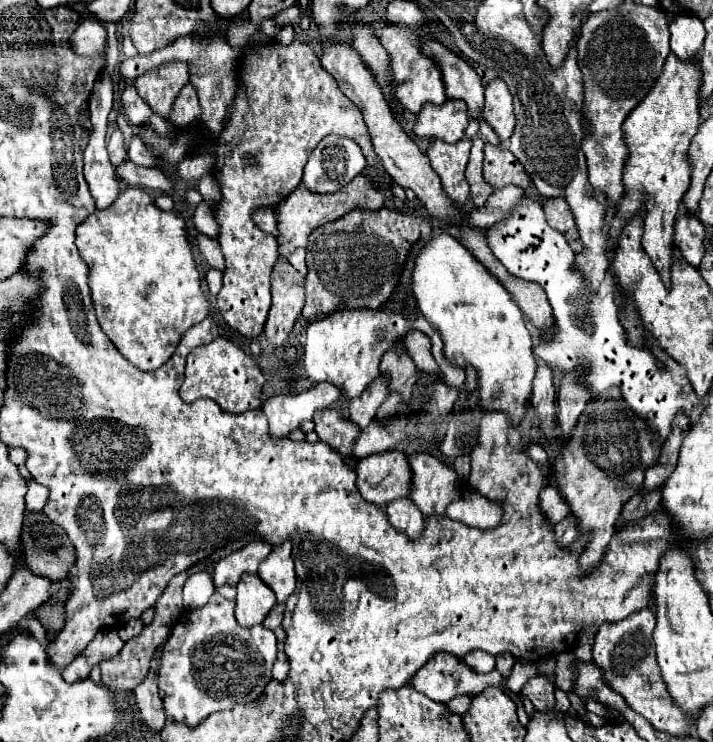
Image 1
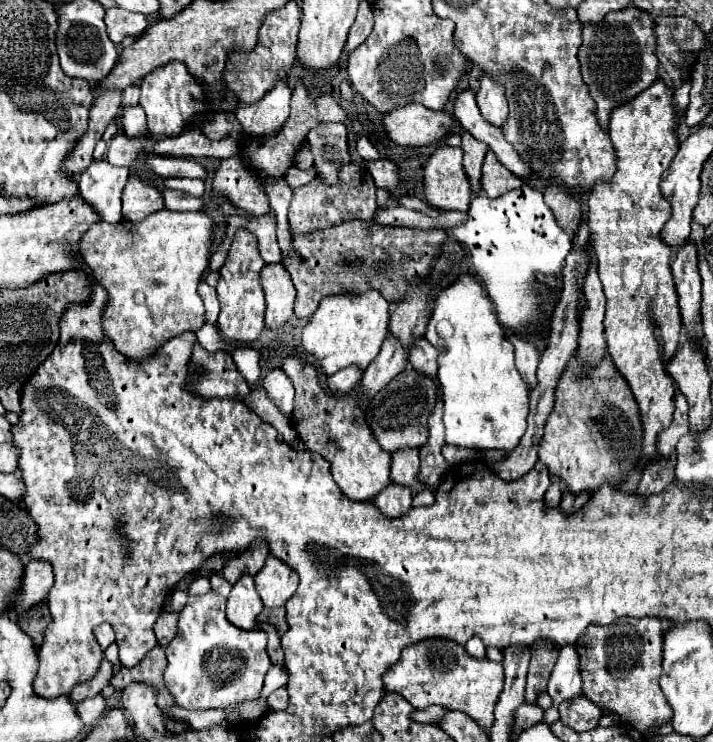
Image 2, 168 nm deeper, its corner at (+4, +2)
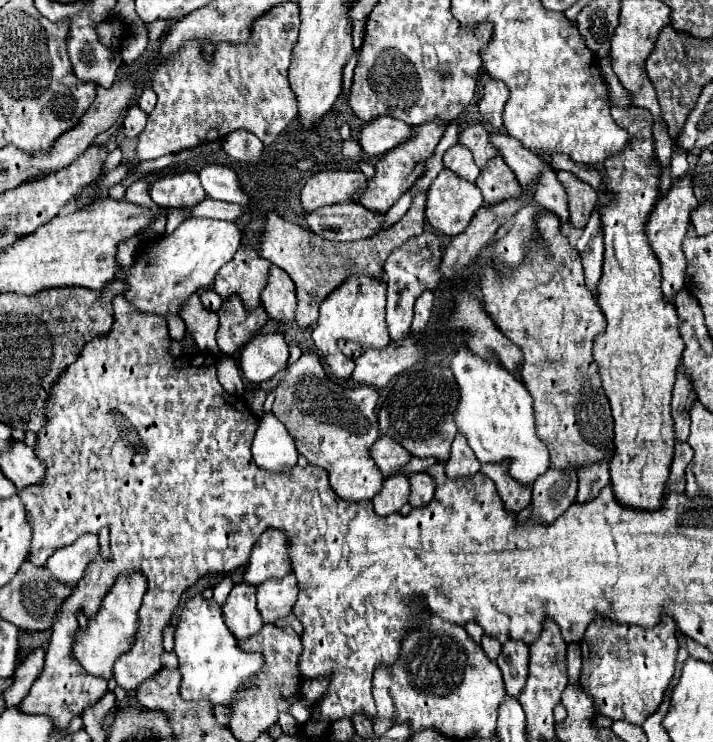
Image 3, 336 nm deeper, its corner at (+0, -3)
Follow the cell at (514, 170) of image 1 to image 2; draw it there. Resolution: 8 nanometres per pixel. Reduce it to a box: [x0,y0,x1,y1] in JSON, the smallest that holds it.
[481,151,523,199]

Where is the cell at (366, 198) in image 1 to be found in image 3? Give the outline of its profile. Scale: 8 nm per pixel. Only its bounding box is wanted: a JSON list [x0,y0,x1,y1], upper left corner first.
[301,170,367,214]

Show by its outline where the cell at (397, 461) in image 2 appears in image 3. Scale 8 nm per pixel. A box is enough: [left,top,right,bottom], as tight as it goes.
[371,438,411,478]

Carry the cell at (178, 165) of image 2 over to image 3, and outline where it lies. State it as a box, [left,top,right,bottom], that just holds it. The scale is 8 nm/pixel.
[199,164,249,206]

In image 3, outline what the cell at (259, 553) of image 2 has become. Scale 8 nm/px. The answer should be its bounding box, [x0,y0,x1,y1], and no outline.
[243,530,293,586]

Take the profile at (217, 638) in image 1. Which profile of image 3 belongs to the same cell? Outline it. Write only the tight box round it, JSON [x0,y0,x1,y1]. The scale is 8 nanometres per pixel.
[175,596,265,704]

